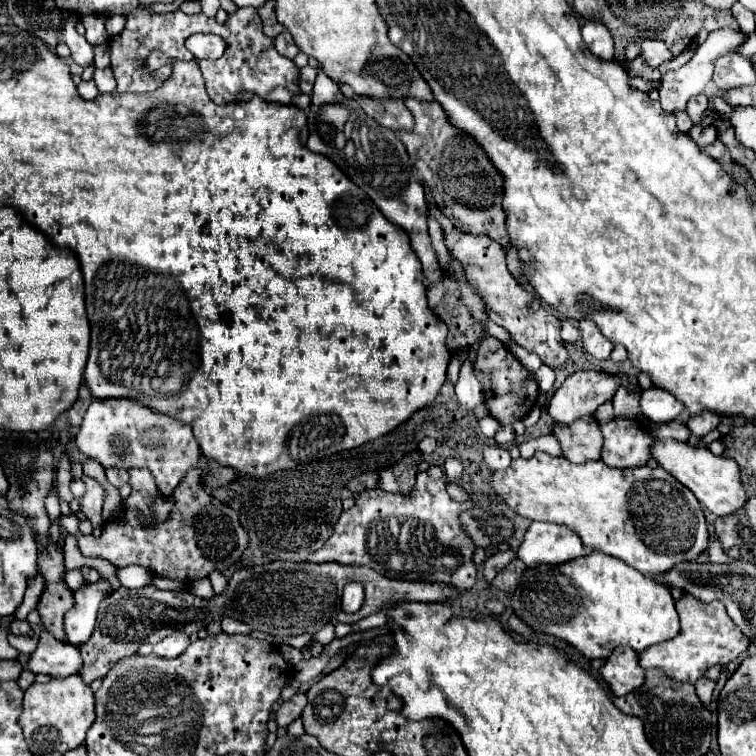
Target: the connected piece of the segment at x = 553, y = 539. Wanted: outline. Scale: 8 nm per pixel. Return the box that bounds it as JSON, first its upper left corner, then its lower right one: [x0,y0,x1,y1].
[518,521,584,565]

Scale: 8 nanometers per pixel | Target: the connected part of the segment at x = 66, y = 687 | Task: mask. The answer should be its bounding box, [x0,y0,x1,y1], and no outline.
[20,675,94,755]

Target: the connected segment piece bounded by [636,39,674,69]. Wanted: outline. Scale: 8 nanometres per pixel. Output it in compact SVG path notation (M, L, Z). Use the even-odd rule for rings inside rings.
M636 39L636 43L642 47L642 57L646 59L646 63L653 69L658 69L664 61L670 61L674 57L664 41Z

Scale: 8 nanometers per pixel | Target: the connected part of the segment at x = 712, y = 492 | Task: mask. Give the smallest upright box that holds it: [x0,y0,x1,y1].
[652,439,746,515]

